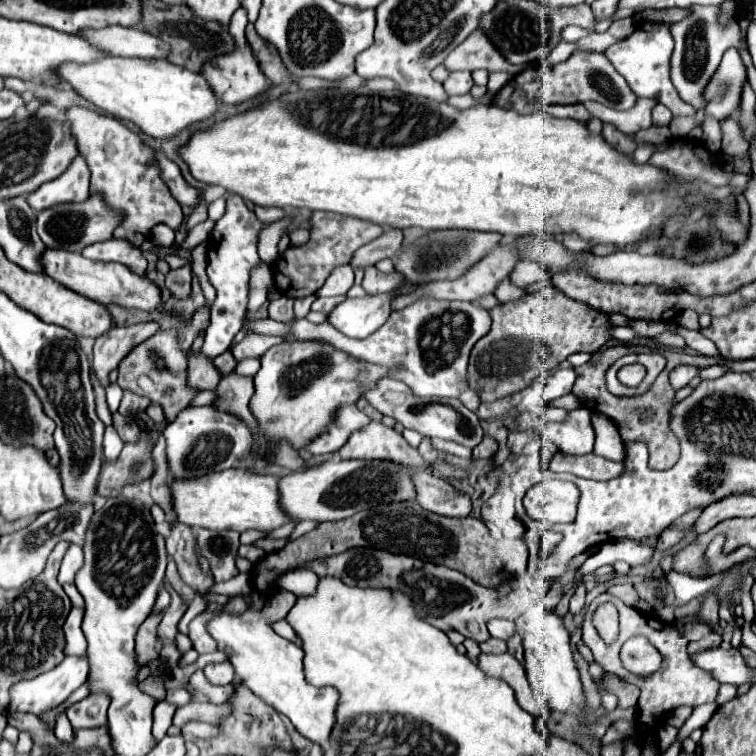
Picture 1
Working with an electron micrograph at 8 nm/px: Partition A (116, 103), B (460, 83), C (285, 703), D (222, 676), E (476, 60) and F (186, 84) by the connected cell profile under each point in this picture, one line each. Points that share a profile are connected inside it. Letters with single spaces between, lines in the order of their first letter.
A F
B
C
D
E

